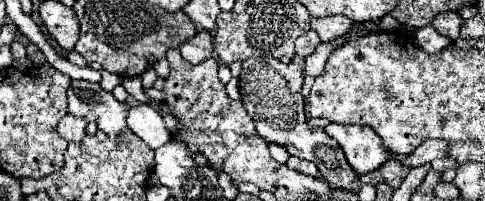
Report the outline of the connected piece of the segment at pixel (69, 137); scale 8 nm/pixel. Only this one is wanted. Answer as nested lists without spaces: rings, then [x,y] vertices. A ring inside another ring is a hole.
[[[65,115],[65,117],[59,121],[57,131],[59,131],[59,135],[61,135],[65,141],[79,143],[79,141],[85,137],[85,127],[87,127],[87,121],[85,121],[85,119],[73,117],[73,115]]]

